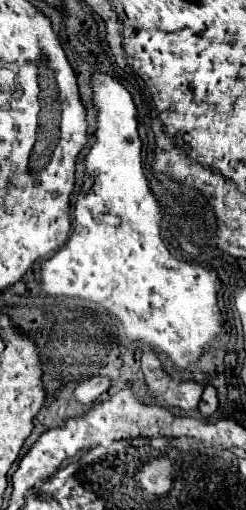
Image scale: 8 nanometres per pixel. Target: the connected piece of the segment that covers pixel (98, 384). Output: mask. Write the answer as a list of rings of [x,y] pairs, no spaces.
[[[93,376],[93,378],[89,378],[89,380],[85,380],[85,382],[81,382],[79,386],[77,386],[77,390],[75,390],[75,396],[77,396],[77,400],[83,404],[83,406],[91,406],[93,404],[93,400],[99,396],[99,394],[103,394],[107,388],[111,388],[111,378],[107,378],[107,376]]]

